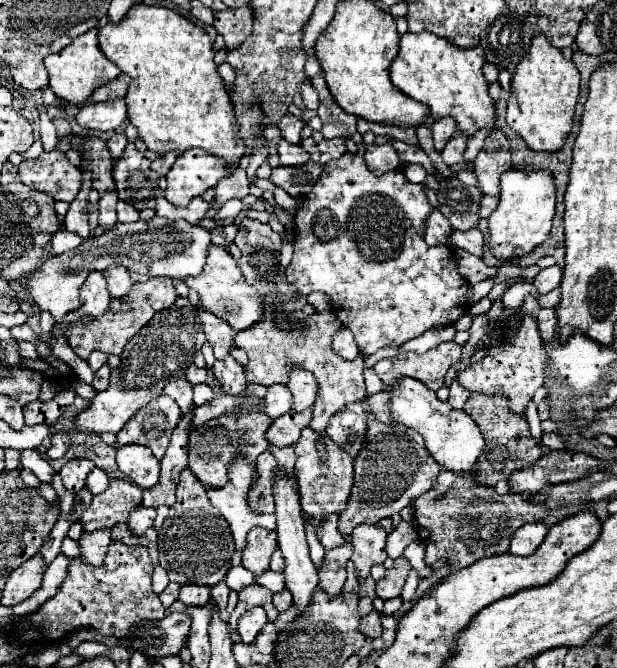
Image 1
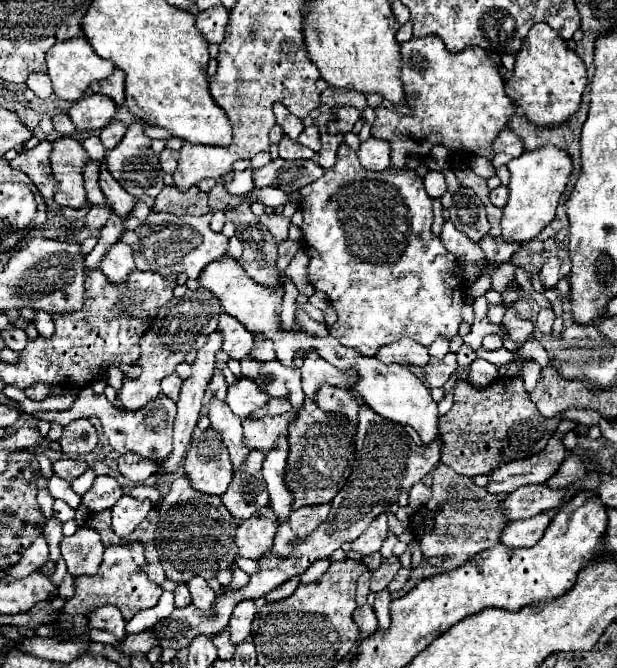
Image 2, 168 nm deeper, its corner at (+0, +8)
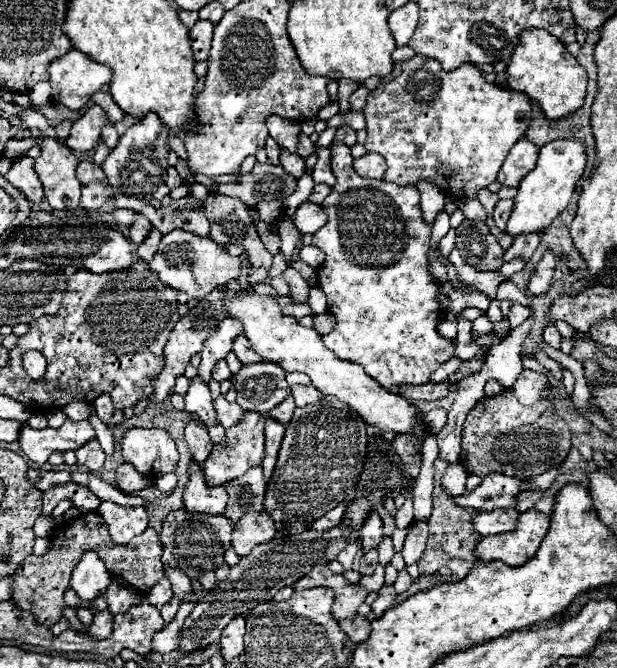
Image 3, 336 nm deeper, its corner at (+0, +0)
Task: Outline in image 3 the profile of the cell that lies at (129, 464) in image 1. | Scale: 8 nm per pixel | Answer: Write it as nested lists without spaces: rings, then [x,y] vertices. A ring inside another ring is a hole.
[[[122,463],[122,465],[118,465],[118,469],[116,469],[116,487],[118,487],[122,493],[130,495],[130,493],[136,493],[136,491],[148,487],[148,479],[146,479],[144,475],[140,475],[132,465]]]

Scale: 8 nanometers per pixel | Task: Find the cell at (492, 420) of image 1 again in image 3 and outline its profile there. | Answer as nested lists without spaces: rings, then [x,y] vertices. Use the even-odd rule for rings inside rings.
[[[508,389],[494,397],[480,399],[468,413],[462,429],[462,453],[460,463],[468,473],[486,477],[490,473],[502,473],[518,477],[522,481],[542,475],[544,471],[560,465],[570,451],[570,431],[554,407],[546,401],[546,395],[532,405],[524,407]]]

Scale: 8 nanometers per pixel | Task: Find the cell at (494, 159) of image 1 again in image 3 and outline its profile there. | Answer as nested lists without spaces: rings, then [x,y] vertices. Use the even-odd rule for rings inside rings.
[[[526,137],[520,139],[508,153],[508,157],[498,173],[498,181],[508,187],[518,187],[520,177],[534,169],[536,159],[538,159],[538,147],[532,141],[528,141]]]

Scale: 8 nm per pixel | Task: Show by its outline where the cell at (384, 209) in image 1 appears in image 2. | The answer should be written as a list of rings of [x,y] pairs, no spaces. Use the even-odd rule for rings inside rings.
[[[342,143],[340,149],[338,149],[336,165],[330,167],[322,179],[316,179],[314,183],[302,187],[300,195],[302,195],[302,215],[304,215],[304,223],[302,223],[304,241],[302,243],[304,243],[304,251],[310,257],[310,263],[306,267],[308,269],[308,279],[318,291],[328,295],[332,307],[336,309],[338,321],[330,327],[330,333],[342,345],[352,347],[352,349],[360,351],[362,355],[374,357],[382,345],[392,343],[400,337],[412,337],[420,345],[428,347],[438,335],[446,335],[448,339],[452,339],[458,333],[458,325],[462,323],[462,313],[460,311],[466,303],[466,283],[456,275],[456,271],[458,271],[456,257],[452,253],[448,253],[446,247],[442,245],[442,241],[432,233],[432,199],[428,197],[428,193],[424,189],[424,181],[416,171],[406,169],[406,167],[404,167],[404,171],[396,171],[396,167],[388,167],[382,173],[372,173],[372,171],[368,171],[360,165],[356,151],[350,149],[346,143]]]

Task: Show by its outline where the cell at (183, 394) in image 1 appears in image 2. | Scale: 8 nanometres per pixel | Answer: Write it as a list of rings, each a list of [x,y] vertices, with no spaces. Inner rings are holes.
[[[172,373],[172,375],[168,375],[168,377],[162,381],[162,393],[164,393],[166,397],[170,397],[172,401],[178,401],[180,385],[182,385],[182,379],[180,379],[176,373]]]

